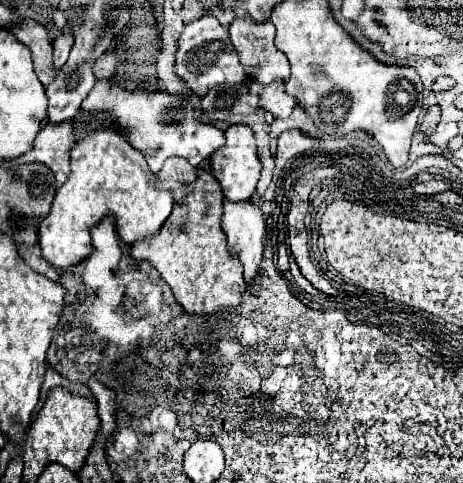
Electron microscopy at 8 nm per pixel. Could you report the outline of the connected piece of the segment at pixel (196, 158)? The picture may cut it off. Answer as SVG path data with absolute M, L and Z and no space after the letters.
M99 80L87 94L87 98L81 104L81 110L85 112L109 112L117 118L117 124L127 132L129 142L133 148L137 148L151 172L159 172L163 162L169 156L181 156L185 158L191 166L199 166L203 160L207 160L217 148L225 144L225 134L223 130L201 124L193 118L193 108L189 100L181 96L171 96L167 92L147 92L147 90L135 90L127 92L121 90L113 80Z

